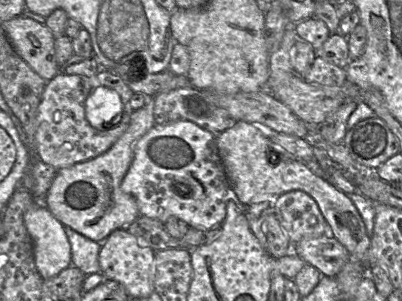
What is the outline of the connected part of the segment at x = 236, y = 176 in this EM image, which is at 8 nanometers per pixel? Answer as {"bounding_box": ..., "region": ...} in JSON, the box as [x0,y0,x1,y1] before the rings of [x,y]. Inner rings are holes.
{"bounding_box":[215,121,371,264],"region":[[[245,121],[232,125],[215,137],[218,153],[228,182],[239,202],[247,206],[261,199],[274,199],[285,192],[301,190],[317,203],[329,226],[329,234],[339,241],[351,257],[365,264],[369,260],[371,237],[363,219],[347,194],[337,189],[302,162],[282,156],[262,127]],[[273,153],[273,155],[271,154]]]}

